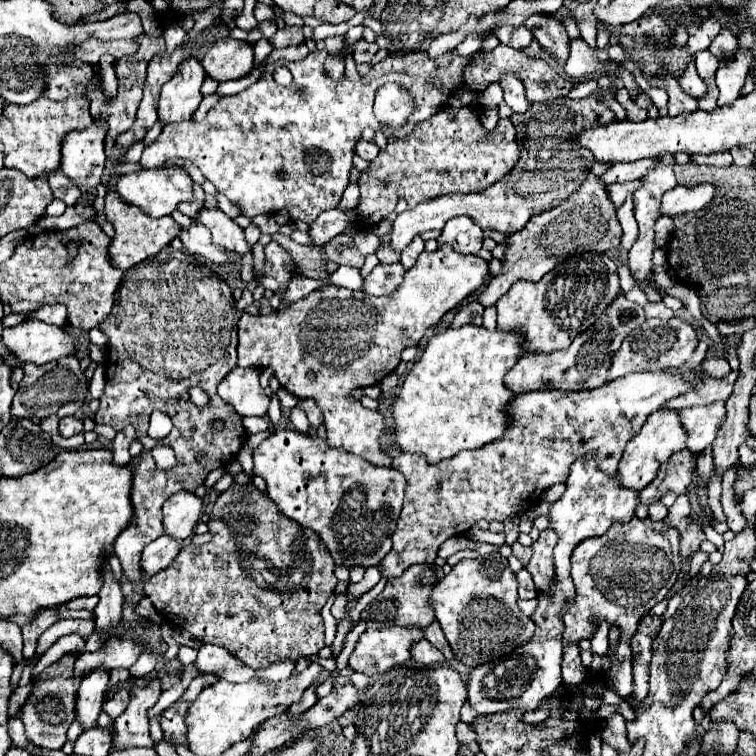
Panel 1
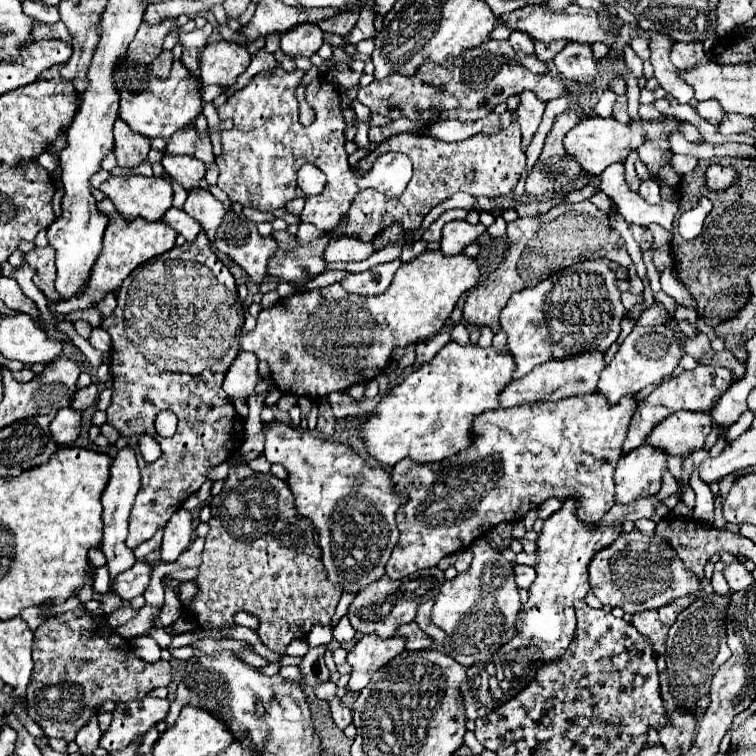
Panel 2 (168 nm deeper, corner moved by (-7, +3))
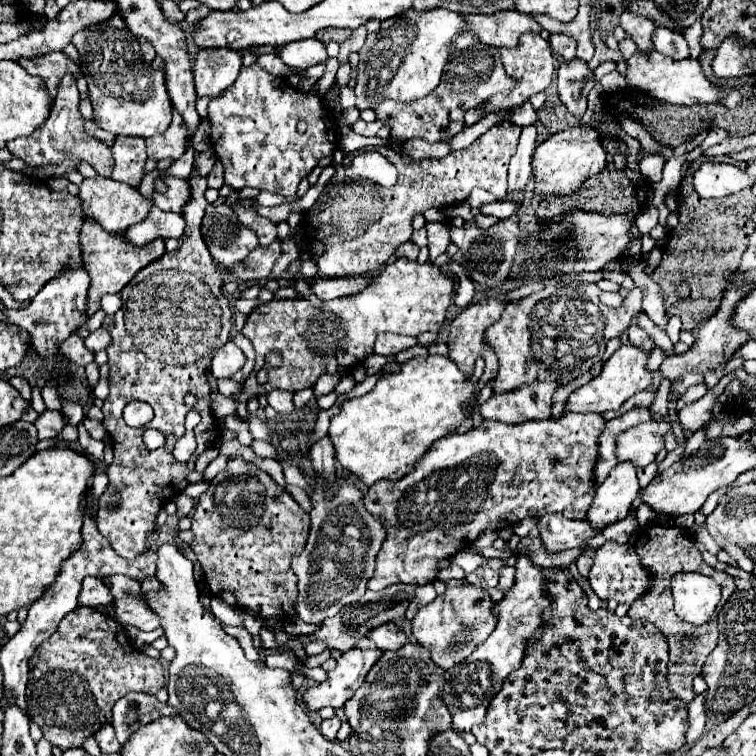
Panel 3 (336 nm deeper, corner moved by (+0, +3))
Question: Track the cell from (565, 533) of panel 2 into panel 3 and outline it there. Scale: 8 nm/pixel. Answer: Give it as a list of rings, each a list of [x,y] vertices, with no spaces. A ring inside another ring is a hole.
[[[518,554],[516,562],[516,580],[514,586],[504,594],[504,598],[494,606],[496,616],[496,630],[488,636],[486,642],[478,644],[478,648],[462,660],[462,664],[444,670],[444,690],[442,698],[446,708],[452,716],[452,730],[458,734],[470,732],[474,724],[480,724],[492,696],[500,690],[502,682],[508,678],[512,670],[518,670],[524,658],[526,640],[534,634],[534,630],[540,626],[540,614],[544,608],[550,606],[550,598],[544,596],[542,586],[546,578],[540,566],[532,562],[526,554]]]

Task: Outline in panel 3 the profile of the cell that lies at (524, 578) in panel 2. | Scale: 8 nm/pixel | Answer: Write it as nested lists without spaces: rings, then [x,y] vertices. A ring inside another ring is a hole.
[[[504,566],[504,568],[500,570],[500,584],[498,584],[500,590],[506,592],[506,590],[514,584],[514,572],[516,572],[516,570],[514,570],[512,566]]]

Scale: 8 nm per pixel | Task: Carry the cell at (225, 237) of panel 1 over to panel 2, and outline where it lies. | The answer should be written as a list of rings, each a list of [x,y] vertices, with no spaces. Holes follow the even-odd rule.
[[[203,188],[189,192],[183,210],[203,226],[203,232],[209,236],[209,240],[215,240],[217,228],[221,226],[227,214],[227,208],[223,206],[223,202]]]

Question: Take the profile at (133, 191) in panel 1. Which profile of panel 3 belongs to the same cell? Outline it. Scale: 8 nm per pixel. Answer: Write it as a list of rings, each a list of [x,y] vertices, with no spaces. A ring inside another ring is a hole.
[[[88,178],[80,184],[78,190],[78,198],[82,200],[82,210],[84,210],[84,218],[94,218],[106,232],[126,232],[128,226],[136,224],[138,220],[144,220],[148,216],[148,210],[152,208],[152,202],[146,200],[136,188],[116,182],[112,178]]]

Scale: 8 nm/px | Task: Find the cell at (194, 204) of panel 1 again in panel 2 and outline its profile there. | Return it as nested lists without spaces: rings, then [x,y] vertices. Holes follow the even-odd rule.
[[[165,154],[161,160],[163,168],[185,188],[193,190],[199,188],[201,180],[205,178],[205,164],[193,156],[171,156]]]

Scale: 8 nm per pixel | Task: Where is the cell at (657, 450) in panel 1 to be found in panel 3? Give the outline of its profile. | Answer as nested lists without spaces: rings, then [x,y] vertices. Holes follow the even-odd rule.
[[[618,464],[612,468],[610,476],[598,486],[594,494],[594,504],[586,512],[586,520],[592,528],[604,530],[606,526],[620,522],[628,516],[630,504],[638,496],[638,476],[634,464]]]

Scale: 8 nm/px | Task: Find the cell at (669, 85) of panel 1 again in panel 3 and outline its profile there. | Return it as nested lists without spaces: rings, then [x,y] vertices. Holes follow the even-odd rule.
[[[624,8],[624,12],[620,14],[620,26],[630,34],[630,38],[636,42],[638,50],[650,52],[654,48],[650,36],[652,36],[656,26],[654,26],[654,22],[650,18],[634,14],[628,8]]]

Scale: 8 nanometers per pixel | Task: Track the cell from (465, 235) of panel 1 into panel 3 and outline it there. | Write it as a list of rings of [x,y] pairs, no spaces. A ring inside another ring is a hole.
[[[428,222],[428,224],[426,224],[426,232],[428,232],[430,260],[434,260],[434,258],[438,258],[440,254],[446,252],[446,248],[448,248],[448,244],[450,244],[450,228],[448,228],[448,224]]]

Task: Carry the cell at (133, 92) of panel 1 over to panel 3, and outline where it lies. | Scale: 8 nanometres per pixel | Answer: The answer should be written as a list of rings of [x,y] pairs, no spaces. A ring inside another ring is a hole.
[[[118,136],[112,146],[112,154],[116,160],[112,178],[138,188],[144,176],[144,164],[148,160],[144,140],[134,136]]]

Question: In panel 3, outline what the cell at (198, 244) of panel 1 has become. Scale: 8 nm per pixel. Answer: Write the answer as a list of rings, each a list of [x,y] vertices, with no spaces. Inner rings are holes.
[[[150,208],[150,216],[146,220],[132,224],[124,232],[124,240],[132,246],[146,246],[156,238],[180,238],[184,232],[184,218],[176,212],[164,212],[160,208]]]

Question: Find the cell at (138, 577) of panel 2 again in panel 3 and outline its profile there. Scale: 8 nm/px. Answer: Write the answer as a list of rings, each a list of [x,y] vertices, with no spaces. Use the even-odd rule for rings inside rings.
[[[84,578],[82,580],[82,590],[80,590],[80,596],[78,596],[78,606],[106,606],[106,604],[112,604],[114,598],[110,594],[110,590],[104,586],[102,580],[98,578]]]

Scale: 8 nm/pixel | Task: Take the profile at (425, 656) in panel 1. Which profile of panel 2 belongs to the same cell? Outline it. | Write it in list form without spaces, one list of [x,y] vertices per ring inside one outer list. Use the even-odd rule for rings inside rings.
[[[415,622],[401,626],[397,636],[407,638],[407,650],[425,650],[425,648],[431,648],[431,644],[433,644],[433,638],[427,636]]]

